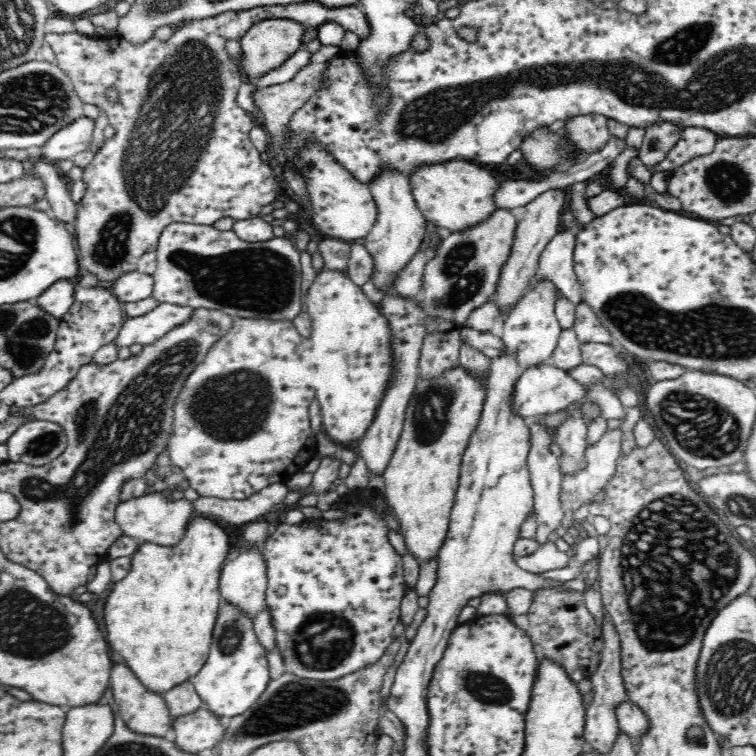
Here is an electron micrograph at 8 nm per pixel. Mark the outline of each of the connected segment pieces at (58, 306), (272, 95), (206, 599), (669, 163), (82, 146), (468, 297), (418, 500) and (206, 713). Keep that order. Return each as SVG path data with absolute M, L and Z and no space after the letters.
M68 279L55 282L34 302L40 306L40 309L59 319L68 312L72 302L74 302L74 286L76 283L77 280Z
M321 46L320 51L315 54L311 54L308 64L298 70L296 76L288 82L282 84L273 84L263 89L258 89L254 95L254 105L259 109L261 125L268 136L268 150L270 158L274 162L278 162L280 166L286 163L285 154L283 154L283 147L285 146L284 130L286 130L286 124L289 124L291 116L302 106L305 102L320 89L325 89L329 85L329 76L327 76L327 64L334 59L337 59L338 55L341 55L343 50L335 46Z
M198 514L188 520L182 538L174 546L139 542L130 557L129 572L110 590L104 604L105 638L148 690L163 694L176 684L192 679L204 666L221 601L221 592L218 592L221 566L232 556L232 550L228 534L220 528L220 521Z
M686 127L681 134L678 144L668 152L666 158L654 166L648 166L651 174L662 171L670 171L680 166L692 156L702 156L714 151L718 140L722 136L706 128Z
M82 115L72 124L55 132L42 147L42 160L52 162L70 160L79 153L89 151L94 134L94 123Z
M496 209L488 218L480 220L474 226L468 226L464 230L449 233L441 242L436 256L430 259L425 266L423 274L423 286L425 298L419 303L428 318L445 318L450 322L464 324L466 318L474 308L480 304L488 302L497 291L497 286L501 277L502 267L506 264L513 247L515 232L517 229L517 218L512 209Z
M460 364L439 378L420 378L408 404L396 450L384 469L387 502L401 522L409 554L415 555L420 564L438 554L446 538L463 454L484 412L488 378L490 369L486 377L480 377Z
M204 706L196 712L171 718L170 728L175 734L172 742L186 753L198 754L206 748L214 749L225 734L218 720L218 715Z

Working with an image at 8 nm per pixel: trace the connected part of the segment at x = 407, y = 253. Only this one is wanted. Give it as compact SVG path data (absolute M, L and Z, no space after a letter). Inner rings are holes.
M384 166L374 178L367 183L370 195L376 205L376 220L370 232L364 237L363 245L374 259L372 282L388 294L388 284L392 282L394 274L400 272L418 249L424 246L424 232L426 232L426 219L418 208L412 196L412 187L408 175L400 172L393 166Z

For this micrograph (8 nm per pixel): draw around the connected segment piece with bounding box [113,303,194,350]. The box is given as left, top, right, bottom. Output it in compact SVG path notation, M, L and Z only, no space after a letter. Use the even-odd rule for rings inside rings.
M160 303L145 315L128 317L113 341L114 345L117 350L130 348L132 345L146 348L169 333L174 327L184 324L192 316L192 312L194 309L190 307Z

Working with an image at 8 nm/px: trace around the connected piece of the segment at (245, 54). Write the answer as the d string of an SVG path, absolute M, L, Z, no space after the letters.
M268 19L261 23L253 24L246 34L239 40L241 44L241 60L239 66L246 79L264 76L273 68L278 68L285 60L288 60L301 44L310 39L313 31L306 25L289 19Z

